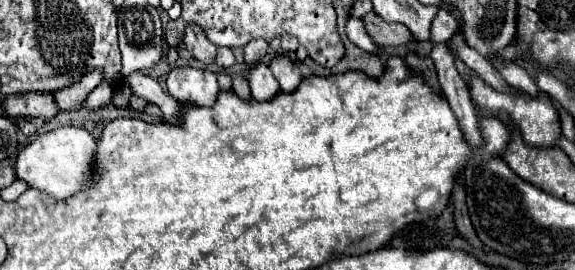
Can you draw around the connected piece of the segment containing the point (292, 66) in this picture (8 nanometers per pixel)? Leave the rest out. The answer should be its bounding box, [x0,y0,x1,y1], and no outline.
[269,56,303,92]

